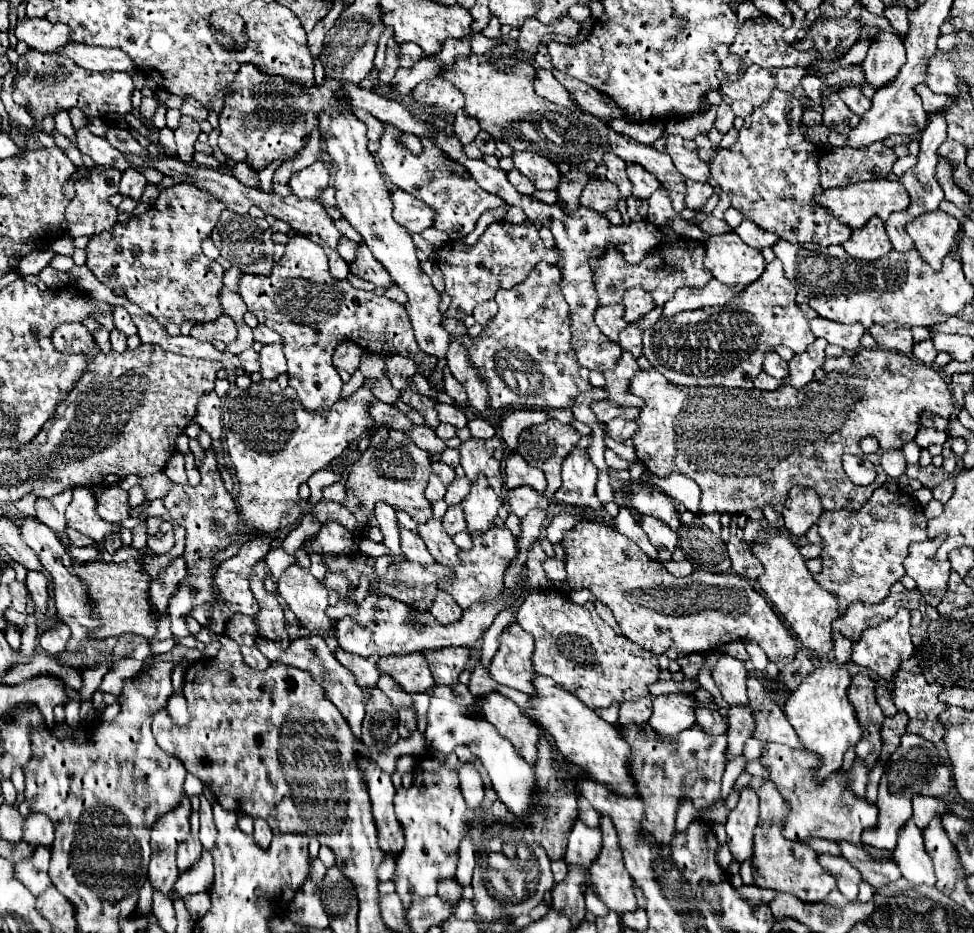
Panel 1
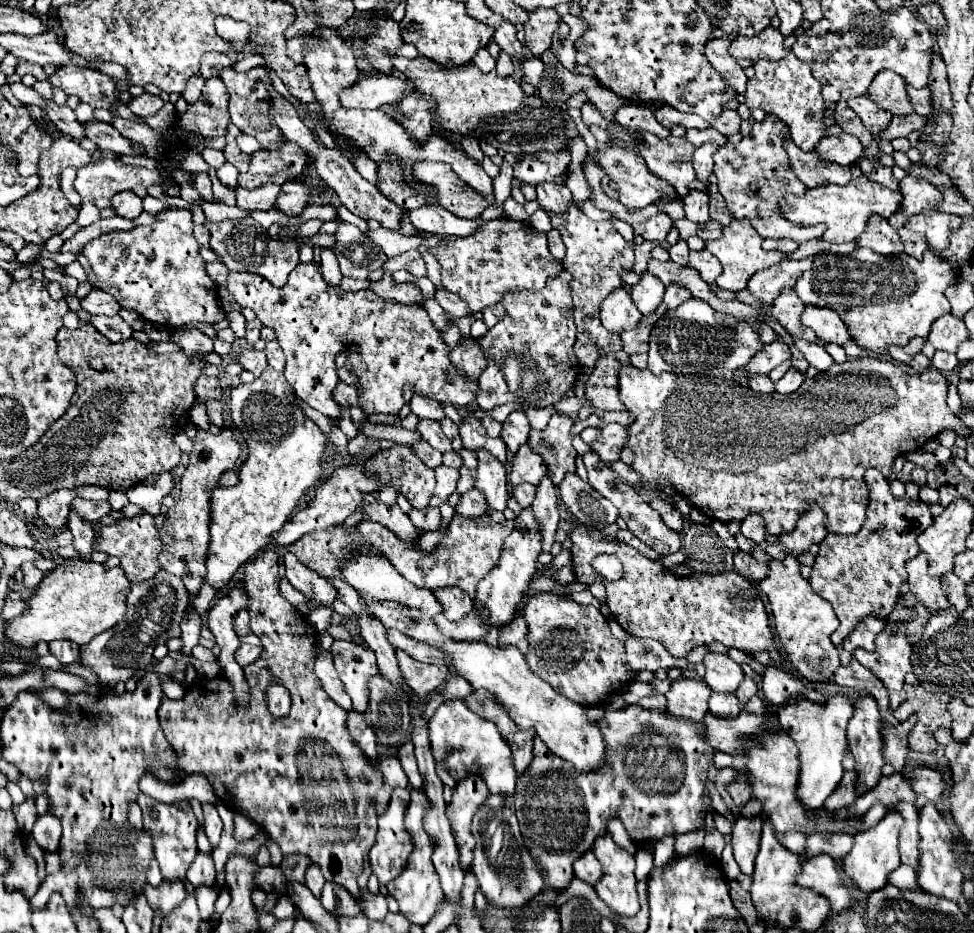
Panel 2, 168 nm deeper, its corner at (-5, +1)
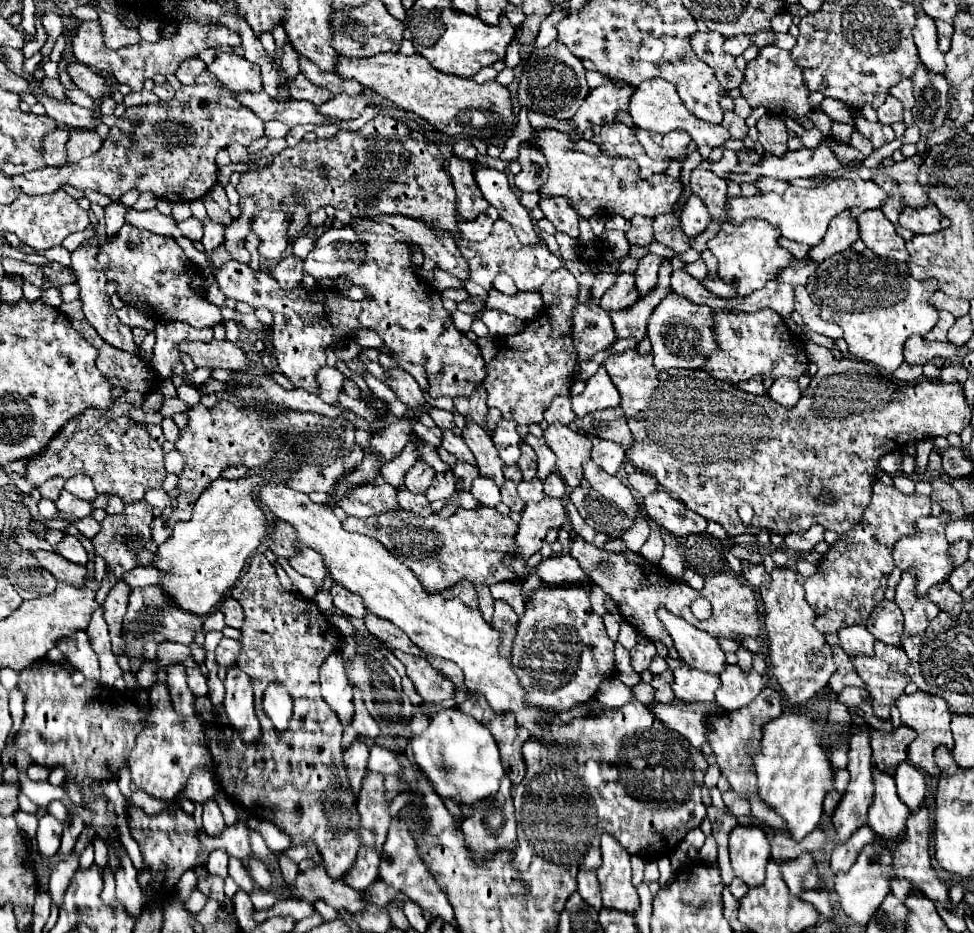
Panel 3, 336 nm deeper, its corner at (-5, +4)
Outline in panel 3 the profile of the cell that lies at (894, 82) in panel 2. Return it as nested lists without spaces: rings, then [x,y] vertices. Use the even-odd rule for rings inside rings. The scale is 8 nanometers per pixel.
[[[887,95],[887,101],[877,109],[877,115],[879,115],[879,123],[883,125],[893,125],[893,123],[901,123],[903,121],[903,105]]]

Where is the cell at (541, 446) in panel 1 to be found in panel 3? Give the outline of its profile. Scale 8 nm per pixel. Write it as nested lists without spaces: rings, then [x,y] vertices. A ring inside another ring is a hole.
[[[561,423],[549,425],[543,431],[543,437],[549,449],[557,455],[557,473],[563,477],[567,489],[575,489],[583,479],[581,465],[589,459],[589,437]]]

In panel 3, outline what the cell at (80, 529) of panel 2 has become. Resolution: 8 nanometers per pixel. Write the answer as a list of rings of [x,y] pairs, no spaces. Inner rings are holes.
[[[71,533],[63,535],[63,539],[55,545],[55,553],[61,555],[61,557],[65,557],[71,563],[77,563],[77,565],[87,565],[87,561],[89,561],[87,551],[79,543],[79,539],[73,537]]]

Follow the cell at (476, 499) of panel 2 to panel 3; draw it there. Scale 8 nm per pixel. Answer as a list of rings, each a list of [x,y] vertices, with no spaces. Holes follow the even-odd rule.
[[[477,477],[473,481],[473,487],[471,487],[471,493],[475,495],[475,499],[485,505],[485,507],[495,507],[501,503],[501,493],[499,493],[499,487],[495,485],[495,481],[487,479],[487,477]]]

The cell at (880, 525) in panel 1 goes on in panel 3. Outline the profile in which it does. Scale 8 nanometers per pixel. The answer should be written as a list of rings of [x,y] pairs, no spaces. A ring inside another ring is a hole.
[[[875,481],[867,515],[875,517],[875,521],[861,521],[855,525],[855,529],[843,533],[841,539],[829,549],[829,553],[819,561],[817,573],[803,583],[807,591],[807,603],[817,613],[815,627],[821,633],[837,633],[841,627],[867,623],[875,605],[883,601],[887,577],[895,567],[891,557],[895,543],[901,537],[917,533],[915,519],[931,515],[931,499],[919,493],[903,495],[895,487]]]

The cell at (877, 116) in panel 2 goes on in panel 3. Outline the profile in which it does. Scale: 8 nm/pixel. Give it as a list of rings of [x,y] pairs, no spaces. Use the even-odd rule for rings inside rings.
[[[853,111],[853,117],[855,117],[855,127],[873,143],[873,149],[879,149],[885,143],[889,143],[889,141],[895,139],[895,133],[893,133],[891,127],[881,125],[879,121],[877,123],[871,123],[867,119],[857,119],[857,117],[861,117],[857,111]]]

